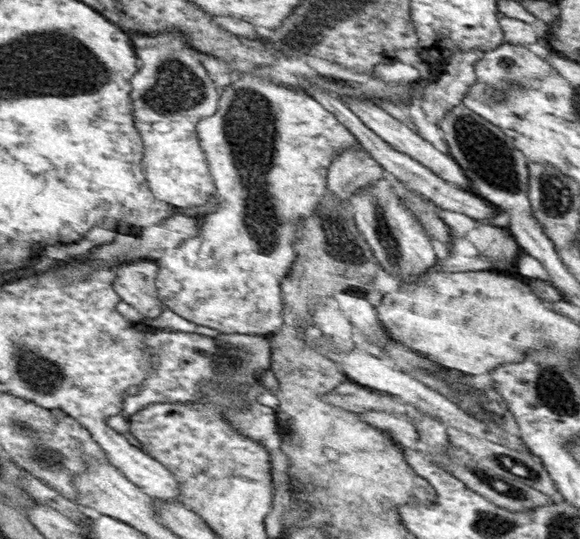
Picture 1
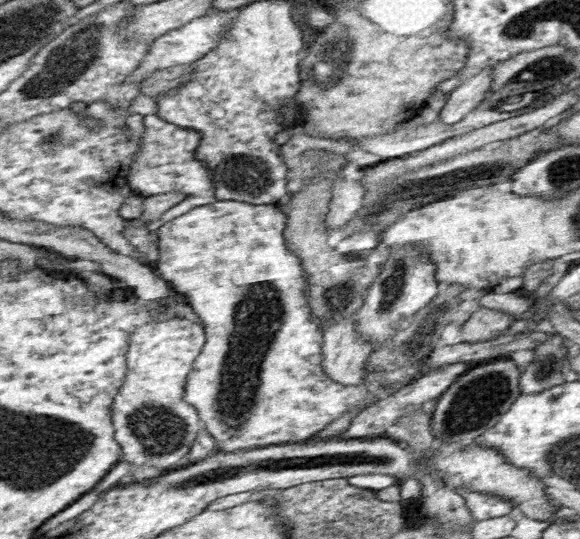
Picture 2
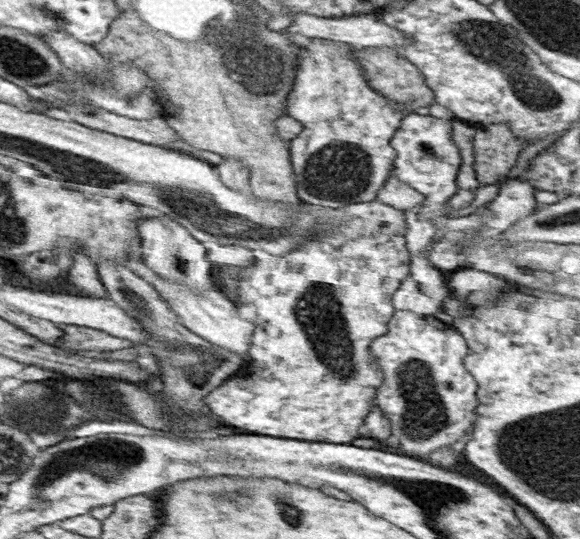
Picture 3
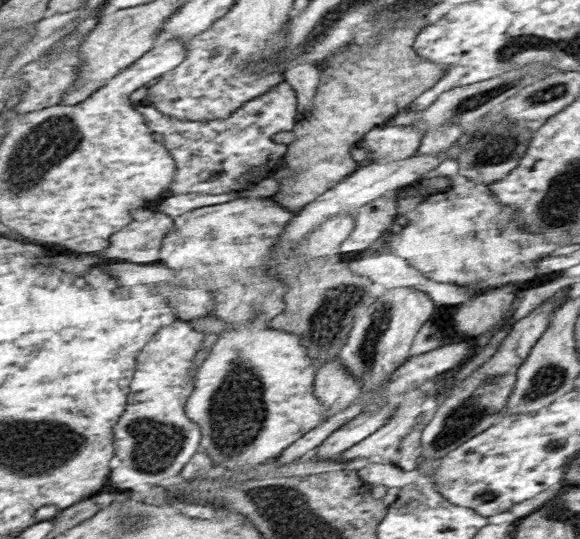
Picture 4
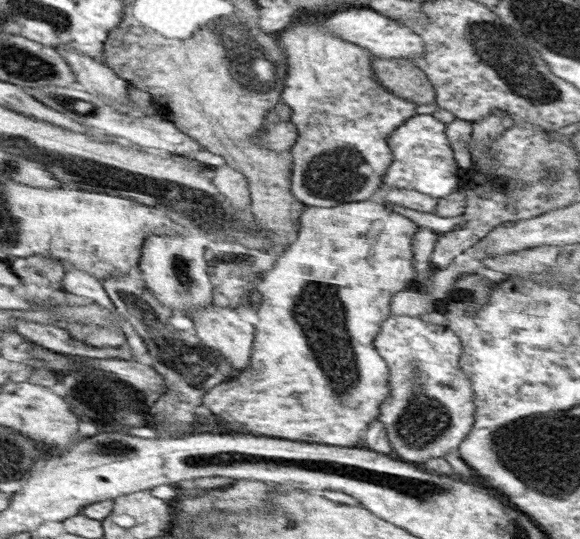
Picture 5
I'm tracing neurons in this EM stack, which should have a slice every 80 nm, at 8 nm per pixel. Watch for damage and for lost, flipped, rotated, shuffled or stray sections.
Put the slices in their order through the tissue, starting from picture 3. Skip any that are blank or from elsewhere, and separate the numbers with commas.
3, 5, 2, 1, 4

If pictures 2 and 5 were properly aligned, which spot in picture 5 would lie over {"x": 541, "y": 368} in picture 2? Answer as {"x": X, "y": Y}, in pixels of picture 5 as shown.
{"x": 38, "y": 368}

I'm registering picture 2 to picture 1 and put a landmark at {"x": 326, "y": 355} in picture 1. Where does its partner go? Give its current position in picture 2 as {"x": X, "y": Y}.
{"x": 336, "y": 188}

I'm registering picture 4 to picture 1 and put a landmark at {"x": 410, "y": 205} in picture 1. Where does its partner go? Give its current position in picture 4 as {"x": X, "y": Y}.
{"x": 403, "y": 347}

